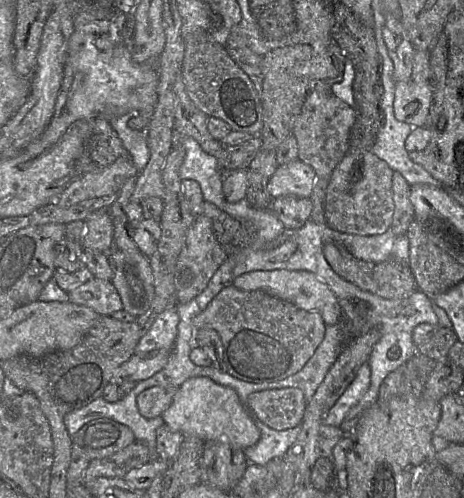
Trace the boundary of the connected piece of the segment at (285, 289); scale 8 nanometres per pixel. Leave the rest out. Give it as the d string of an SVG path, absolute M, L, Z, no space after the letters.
M308 271L250 272L235 278L232 286L240 290L260 290L271 296L288 301L302 310L319 312L326 326L337 324L342 319L342 311L337 297L325 283Z

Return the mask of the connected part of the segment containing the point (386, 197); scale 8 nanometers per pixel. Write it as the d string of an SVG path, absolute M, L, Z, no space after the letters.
M366 151L360 164L346 154L333 170L325 194L326 224L340 233L373 236L391 228L394 200L392 191L393 171L371 151Z

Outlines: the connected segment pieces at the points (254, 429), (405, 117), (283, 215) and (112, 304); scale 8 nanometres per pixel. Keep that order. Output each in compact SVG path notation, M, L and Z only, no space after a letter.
M202 376L186 380L161 417L165 425L183 435L195 436L204 442L226 441L241 450L254 446L261 436L258 422L240 401L237 392Z
M412 80L397 82L393 102L395 118L413 128L426 127L434 90L431 81L425 83L415 83Z
M279 196L273 199L271 209L286 230L297 230L301 228L312 213L312 202L309 198L294 196Z
M92 278L68 293L68 301L87 306L100 316L123 310L121 297L111 281Z

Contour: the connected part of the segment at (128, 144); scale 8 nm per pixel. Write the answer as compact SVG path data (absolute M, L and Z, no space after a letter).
M124 114L110 119L113 129L127 150L129 158L137 169L142 171L150 157L147 134L129 127L129 120L133 114Z

